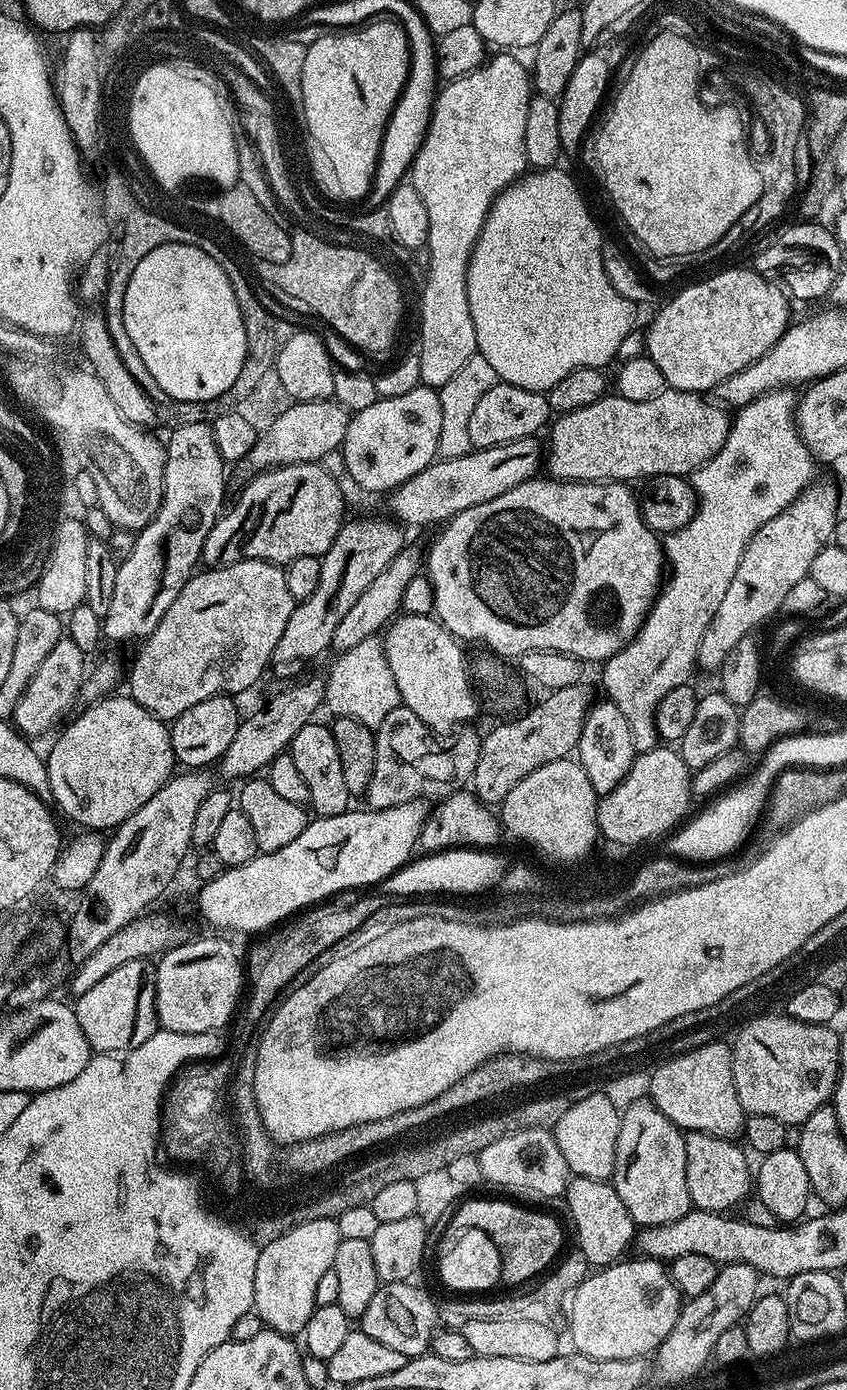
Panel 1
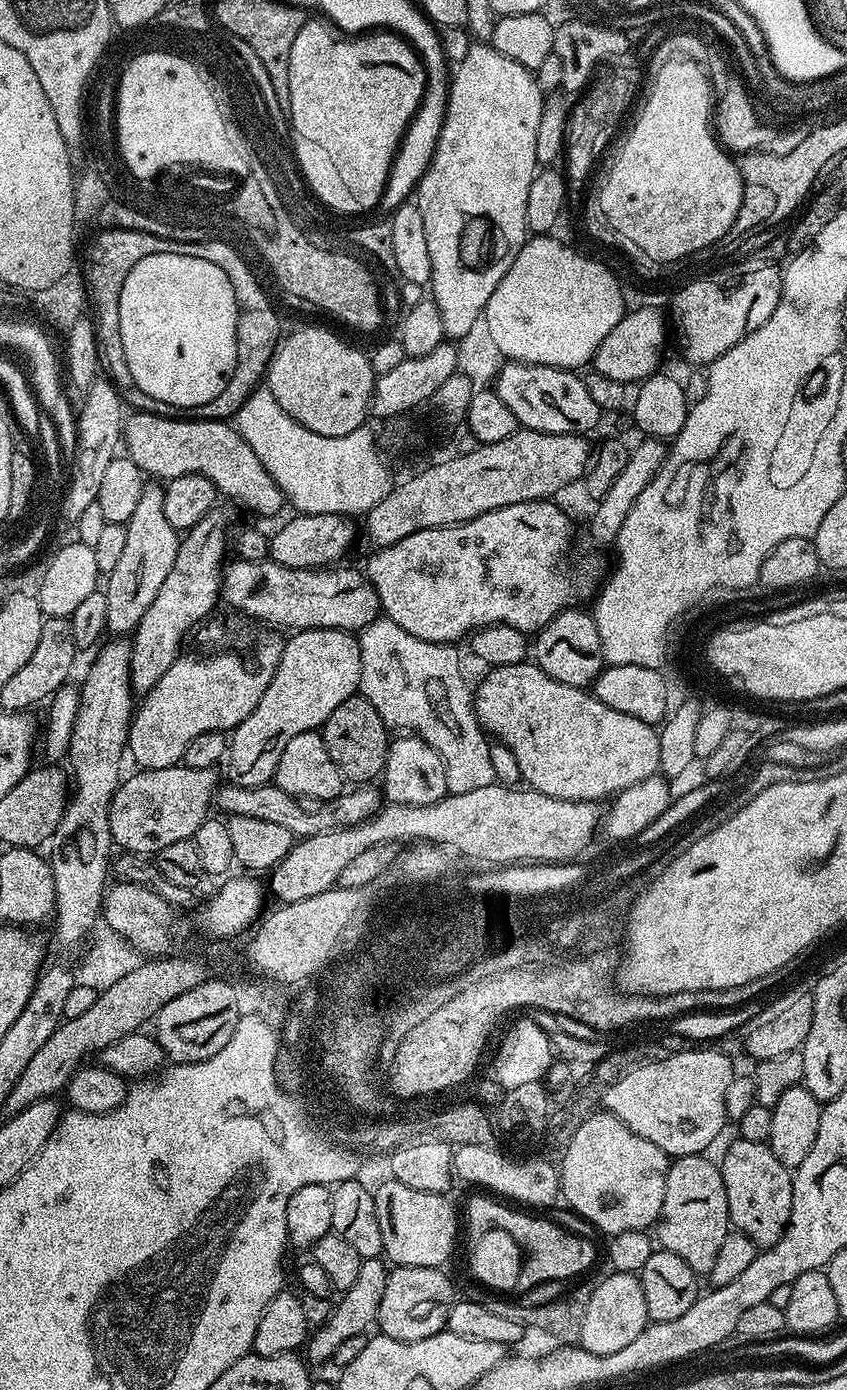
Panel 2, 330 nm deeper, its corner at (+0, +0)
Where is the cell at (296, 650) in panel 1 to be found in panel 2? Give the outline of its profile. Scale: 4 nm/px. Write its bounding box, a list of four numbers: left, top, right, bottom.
[106,763,218,854]

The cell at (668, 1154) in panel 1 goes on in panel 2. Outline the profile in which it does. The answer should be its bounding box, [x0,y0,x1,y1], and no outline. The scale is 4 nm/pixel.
[658,1154,730,1274]

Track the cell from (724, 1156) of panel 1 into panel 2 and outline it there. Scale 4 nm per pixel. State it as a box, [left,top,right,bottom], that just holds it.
[718,1139,793,1249]

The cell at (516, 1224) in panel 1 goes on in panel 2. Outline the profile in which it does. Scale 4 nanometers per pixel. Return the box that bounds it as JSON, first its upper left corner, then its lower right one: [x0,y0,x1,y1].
[467,1194,597,1292]

